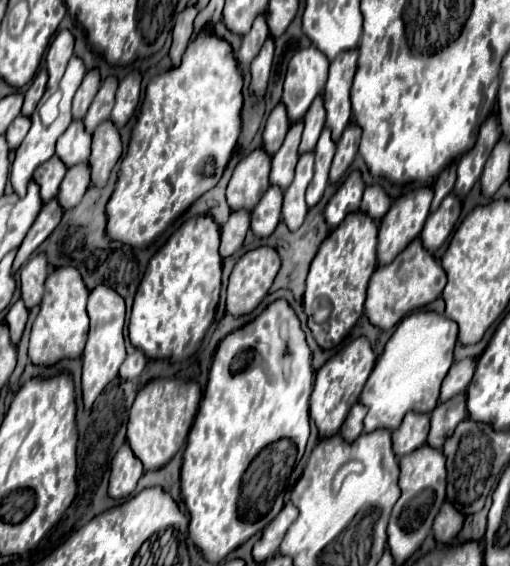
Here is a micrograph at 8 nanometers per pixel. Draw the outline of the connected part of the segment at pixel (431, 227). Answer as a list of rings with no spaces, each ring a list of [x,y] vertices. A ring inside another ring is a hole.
[[[449,194],[441,202],[439,210],[427,218],[425,230],[421,230],[421,242],[425,250],[435,252],[445,244],[445,240],[451,236],[459,220],[459,214],[461,214],[461,200],[455,194]]]

